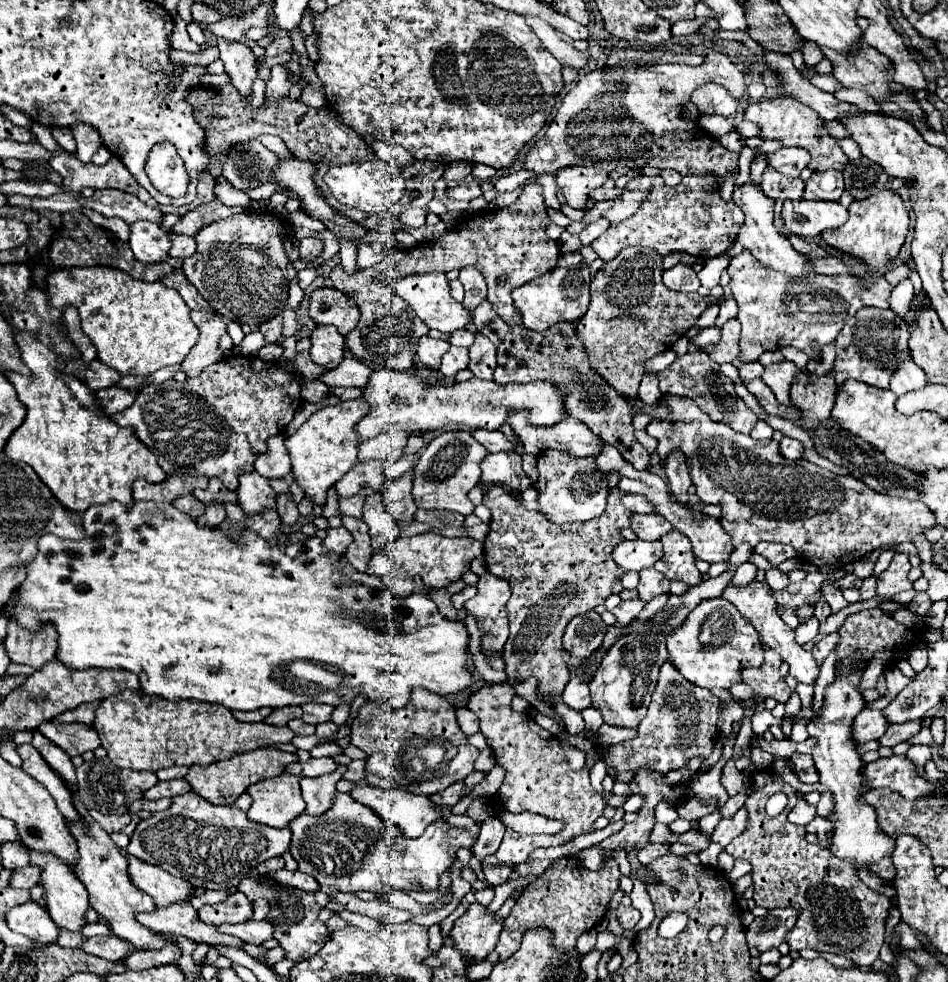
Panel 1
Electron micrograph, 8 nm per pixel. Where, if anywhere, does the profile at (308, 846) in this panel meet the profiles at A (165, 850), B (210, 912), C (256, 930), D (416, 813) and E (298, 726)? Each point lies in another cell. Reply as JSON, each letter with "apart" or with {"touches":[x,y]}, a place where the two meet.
{"A":{"touches":[290,837]},"B":"apart","C":"apart","D":{"touches":[386,823]},"E":"apart"}

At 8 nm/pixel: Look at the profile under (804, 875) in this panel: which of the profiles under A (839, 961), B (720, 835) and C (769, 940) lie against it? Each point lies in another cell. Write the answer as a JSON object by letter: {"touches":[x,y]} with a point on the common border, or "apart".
{"A":{"touches":[842,955]},"B":{"touches":[745,827]},"C":{"touches":[796,920]}}

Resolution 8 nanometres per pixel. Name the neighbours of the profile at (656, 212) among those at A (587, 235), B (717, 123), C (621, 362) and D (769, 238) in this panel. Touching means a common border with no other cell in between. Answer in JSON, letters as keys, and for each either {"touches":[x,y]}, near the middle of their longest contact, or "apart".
{"A":{"touches":[600,234]},"B":"apart","C":{"touches":[636,246]},"D":{"touches":[743,214]}}

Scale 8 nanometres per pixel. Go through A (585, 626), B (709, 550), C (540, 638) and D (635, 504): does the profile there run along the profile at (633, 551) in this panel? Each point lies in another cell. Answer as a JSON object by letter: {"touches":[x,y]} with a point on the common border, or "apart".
{"A":"apart","B":"apart","C":{"touches":[614,560]},"D":"apart"}

